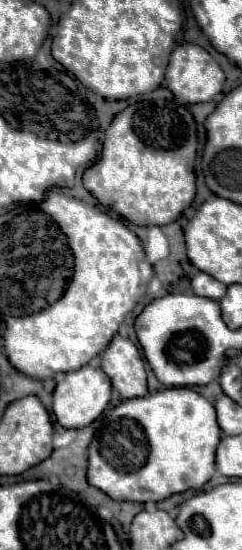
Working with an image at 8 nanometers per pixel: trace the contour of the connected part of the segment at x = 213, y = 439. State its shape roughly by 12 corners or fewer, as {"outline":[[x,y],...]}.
{"outline":[[192,388],[106,412],[88,482],[160,502],[212,478],[222,430]]}

